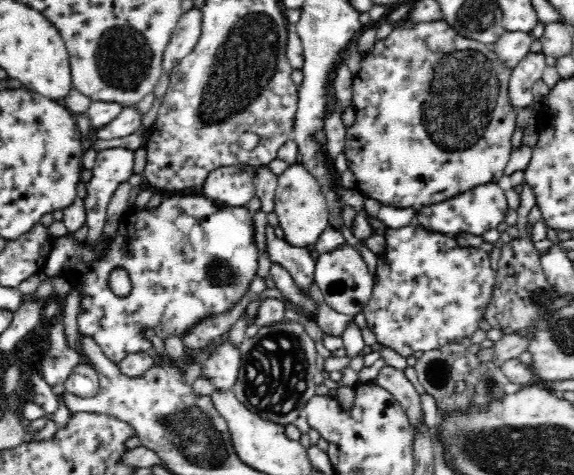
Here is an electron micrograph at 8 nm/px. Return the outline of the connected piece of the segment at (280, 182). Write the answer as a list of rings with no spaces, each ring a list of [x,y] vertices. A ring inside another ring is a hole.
[[[300,163],[290,165],[277,176],[275,191],[275,215],[284,231],[284,239],[295,247],[313,245],[317,237],[328,226],[327,204],[321,193],[317,180]]]

